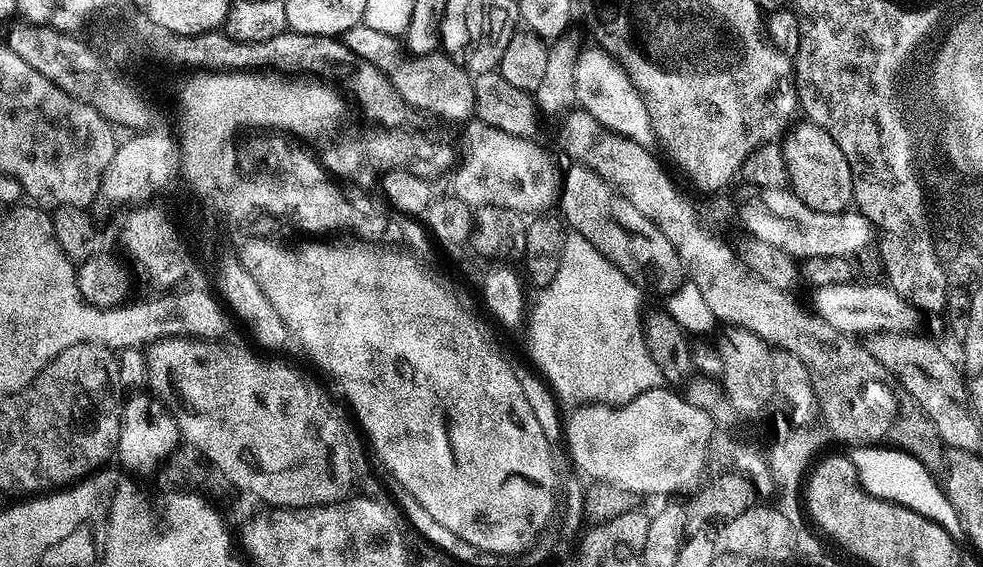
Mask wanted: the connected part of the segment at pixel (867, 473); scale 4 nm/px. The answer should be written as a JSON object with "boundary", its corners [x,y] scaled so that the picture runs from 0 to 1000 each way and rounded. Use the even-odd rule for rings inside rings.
{"boundary":[[[887,785],[867,790],[863,806],[870,824],[875,854],[885,873],[897,882],[909,884],[920,896],[928,898],[931,905],[938,907],[943,917],[949,917],[952,924],[958,926],[963,938],[980,940],[981,929],[970,901],[970,892],[966,891],[963,869],[951,838],[928,802],[922,802],[916,792]]]}

